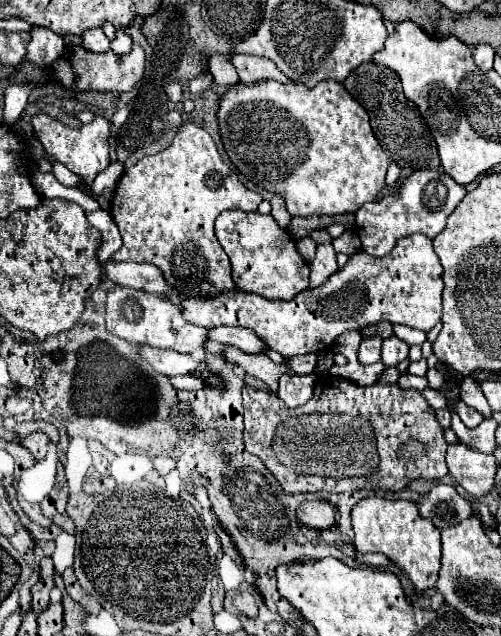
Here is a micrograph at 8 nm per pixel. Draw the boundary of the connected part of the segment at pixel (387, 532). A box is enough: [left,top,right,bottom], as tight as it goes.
[352,497,440,591]

